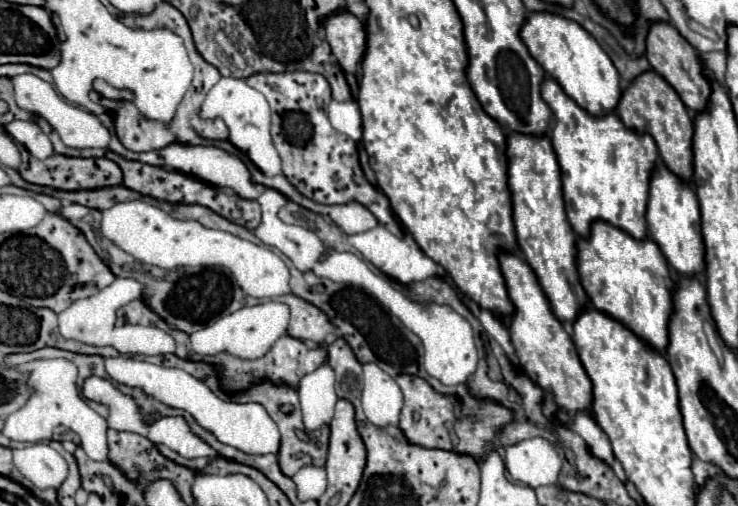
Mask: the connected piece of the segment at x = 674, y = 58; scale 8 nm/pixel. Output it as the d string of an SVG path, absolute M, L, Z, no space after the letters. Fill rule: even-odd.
M651 22L645 38L645 56L653 66L653 70L661 74L675 88L675 92L679 94L679 98L687 108L691 108L693 112L699 112L707 106L711 86L701 76L703 62L699 60L699 52L669 22Z

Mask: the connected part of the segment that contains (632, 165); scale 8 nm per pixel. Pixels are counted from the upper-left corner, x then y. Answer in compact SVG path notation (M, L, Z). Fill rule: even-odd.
M547 78L541 84L541 94L555 118L551 144L561 168L567 220L571 222L575 234L587 236L595 220L605 220L637 240L645 238L649 180L659 156L655 140L627 128L615 112L593 116L579 108L579 104L571 100L553 78Z

